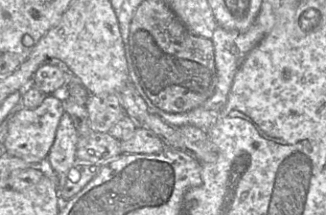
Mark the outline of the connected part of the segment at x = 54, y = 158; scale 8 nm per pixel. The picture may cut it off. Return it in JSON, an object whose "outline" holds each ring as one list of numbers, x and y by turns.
{"outline":[[65,112,61,117,55,141,44,162,48,171,55,173,59,179,59,196,60,189,68,180,68,174,72,169,76,169,76,151,79,138,71,116]]}

